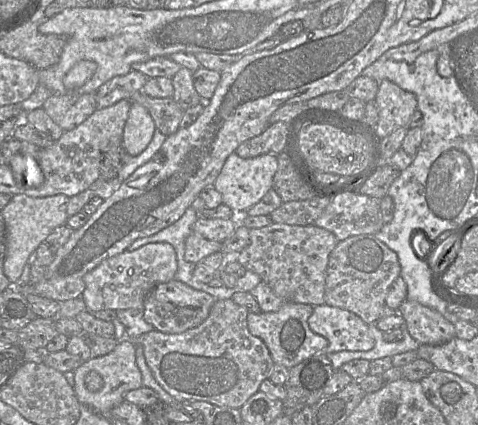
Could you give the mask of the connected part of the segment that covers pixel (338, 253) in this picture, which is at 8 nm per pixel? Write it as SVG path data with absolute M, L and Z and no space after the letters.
M362 234L362 235L351 236L343 241L338 242L337 246L334 248L334 250L331 252L329 256L328 266L326 270L324 303L326 305L330 305L333 307L338 307L338 308L350 311L354 313L355 315L357 315L358 317L360 317L366 324L376 323L383 316L385 316L386 313L398 312L398 311L388 311L387 306L386 306L386 296L387 296L389 287L394 282L394 280L400 276L400 274L401 274L401 267L399 264L397 254L394 251L392 251L390 248L388 248L380 240L378 240L375 234Z

